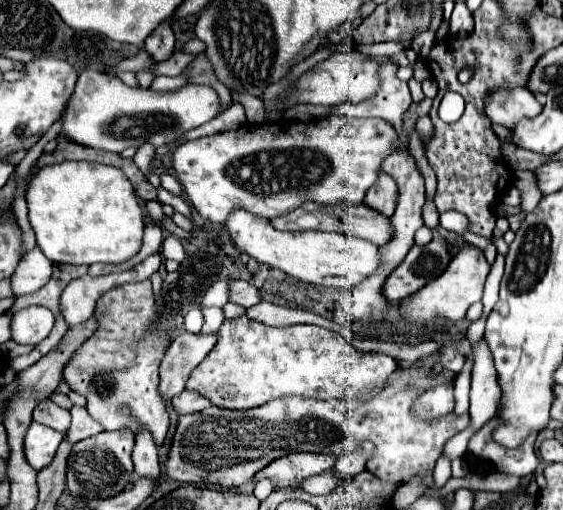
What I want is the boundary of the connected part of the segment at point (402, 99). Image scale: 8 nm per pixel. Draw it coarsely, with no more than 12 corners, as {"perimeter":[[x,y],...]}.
{"perimeter":[[381,65],[381,87],[363,103],[343,103],[333,115],[383,117],[403,135],[411,105],[395,65]]}

